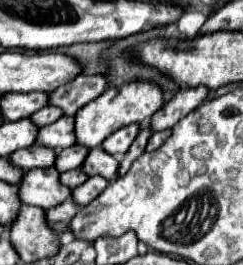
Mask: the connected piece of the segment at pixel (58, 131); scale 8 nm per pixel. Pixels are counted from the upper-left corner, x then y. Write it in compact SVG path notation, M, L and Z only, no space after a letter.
M63 115L59 121L39 129L37 143L51 149L65 149L75 143L75 117Z

